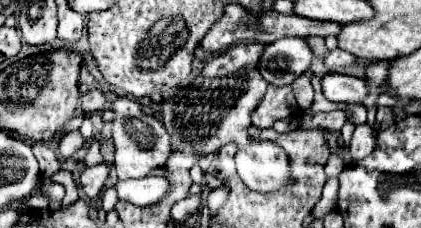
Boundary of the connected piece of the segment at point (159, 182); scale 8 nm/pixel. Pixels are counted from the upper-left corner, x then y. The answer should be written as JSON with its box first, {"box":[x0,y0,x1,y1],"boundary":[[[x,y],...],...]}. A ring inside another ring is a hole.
{"box":[115,176,169,206],"boundary":[[[145,176],[143,180],[117,180],[115,186],[119,200],[131,202],[135,206],[151,206],[161,200],[167,190],[169,182],[163,176]]]}

